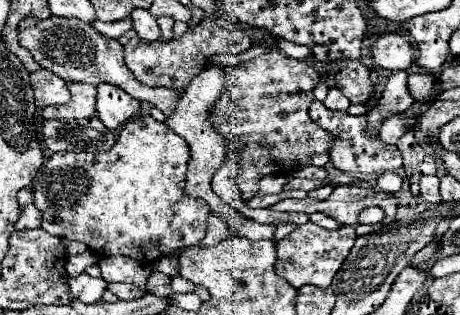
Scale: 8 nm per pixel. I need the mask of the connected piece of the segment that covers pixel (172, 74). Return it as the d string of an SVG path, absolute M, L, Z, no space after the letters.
M203 19L199 21L195 27L191 27L189 31L185 31L183 37L179 39L171 39L169 43L161 43L161 41L141 41L139 37L131 37L125 45L125 65L129 67L129 71L145 85L149 87L177 87L177 91L183 91L189 81L199 75L203 69L207 69L207 57L215 55L215 53L243 53L251 47L251 37L247 31L243 29L235 29L235 31L227 31L223 27L219 27L215 21L211 19Z

